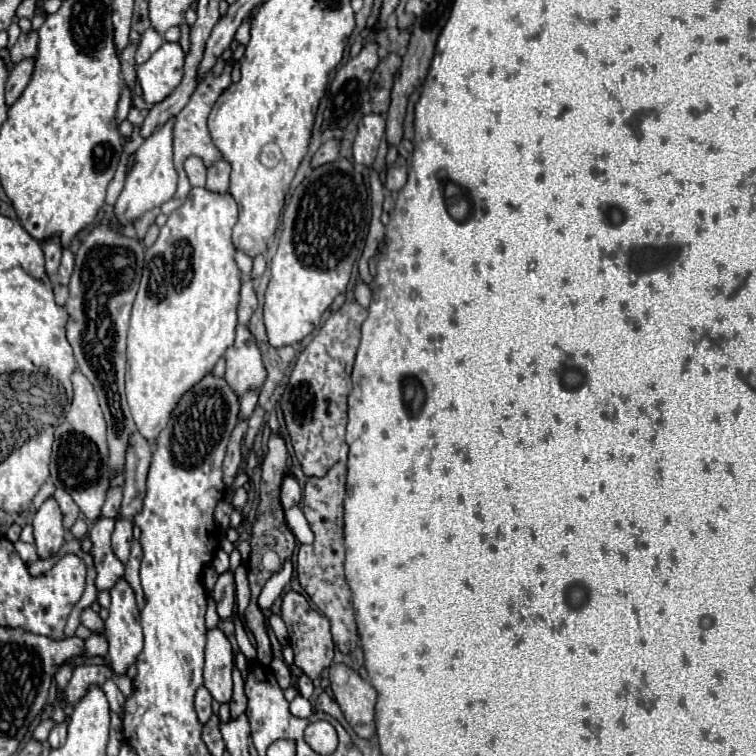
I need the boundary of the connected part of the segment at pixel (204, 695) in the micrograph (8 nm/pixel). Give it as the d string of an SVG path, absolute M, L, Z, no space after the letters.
M201 686L195 694L195 710L197 710L197 716L199 716L201 724L205 724L213 714L211 712L211 702L213 702L213 698L211 698L209 690L205 686Z

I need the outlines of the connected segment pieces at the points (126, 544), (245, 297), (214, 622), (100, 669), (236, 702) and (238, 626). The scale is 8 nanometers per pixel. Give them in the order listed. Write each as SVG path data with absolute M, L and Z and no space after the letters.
M119 520L115 524L115 532L111 538L111 546L115 556L125 564L129 560L129 548L131 548L131 538L133 538L133 524L129 520Z
M247 280L241 286L241 300L239 300L239 306L237 306L237 322L247 324L251 314L255 312L255 308L257 308L257 296L255 296L255 290L253 290L253 282Z
M210 596L207 599L207 610L205 615L205 625L207 629L217 627L219 622L219 616L217 614L217 605L214 599Z
M79 666L73 668L73 676L65 688L67 702L75 706L91 686L101 686L111 676L109 666Z
M235 668L233 670L233 696L231 696L231 714L233 716L239 716L245 712L247 708L247 698L245 698L245 682L241 678L241 672Z
M234 618L235 624L235 637L239 645L240 651L246 656L247 659L256 659L257 650L254 648L247 636L244 625L239 618Z

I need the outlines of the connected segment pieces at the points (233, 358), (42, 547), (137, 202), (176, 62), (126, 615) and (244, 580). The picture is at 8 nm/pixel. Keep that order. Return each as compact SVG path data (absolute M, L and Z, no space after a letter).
M237 328L235 344L225 352L225 362L225 382L239 398L249 390L261 390L267 378L267 370L249 328Z
M49 496L41 508L33 516L33 534L39 558L49 558L57 554L63 544L63 524L61 524L61 510L53 496Z
M169 120L165 126L157 128L141 146L139 150L135 152L137 156L137 162L135 166L131 168L131 172L127 174L127 180L125 180L125 188L123 192L119 194L117 202L115 202L115 208L113 208L113 214L117 218L117 222L121 226L127 226L127 224L133 224L141 214L157 208L159 204L167 202L173 194L175 194L175 188L177 188L177 172L173 168L173 148L171 148L171 124L173 120Z
M163 42L163 46L137 70L137 80L143 88L143 98L157 104L167 98L183 78L183 48L179 42Z
M119 578L111 588L111 608L105 620L105 636L109 640L109 660L115 674L125 674L141 648L143 632L135 592L125 578Z
M240 564L234 573L236 609L243 614L251 599L250 586L247 576L247 568Z

